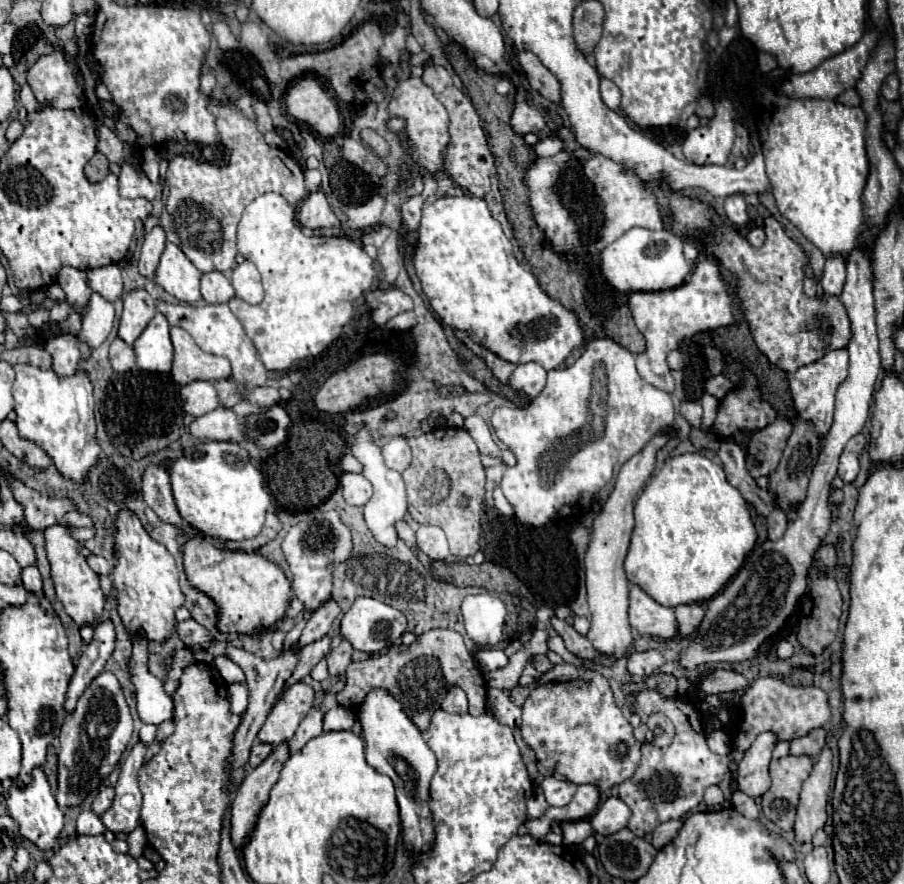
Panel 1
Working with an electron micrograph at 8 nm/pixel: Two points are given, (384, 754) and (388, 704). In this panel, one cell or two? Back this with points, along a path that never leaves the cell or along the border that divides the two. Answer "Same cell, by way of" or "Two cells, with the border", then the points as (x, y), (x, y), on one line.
Same cell, by way of (385, 729)

